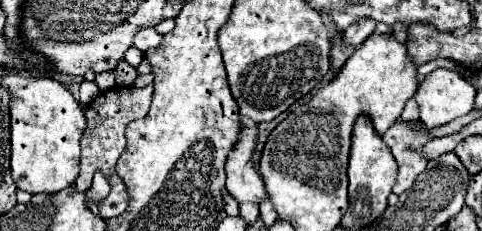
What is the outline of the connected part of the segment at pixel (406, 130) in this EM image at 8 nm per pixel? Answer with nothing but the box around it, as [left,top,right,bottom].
[382,119,432,195]

